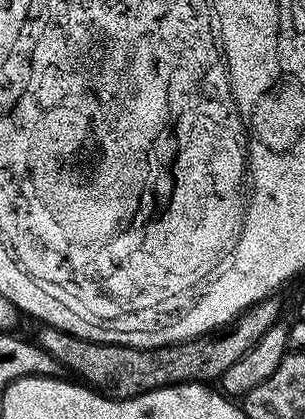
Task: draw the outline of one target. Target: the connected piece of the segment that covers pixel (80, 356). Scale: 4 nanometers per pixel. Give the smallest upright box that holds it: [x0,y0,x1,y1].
[36,297,282,399]

